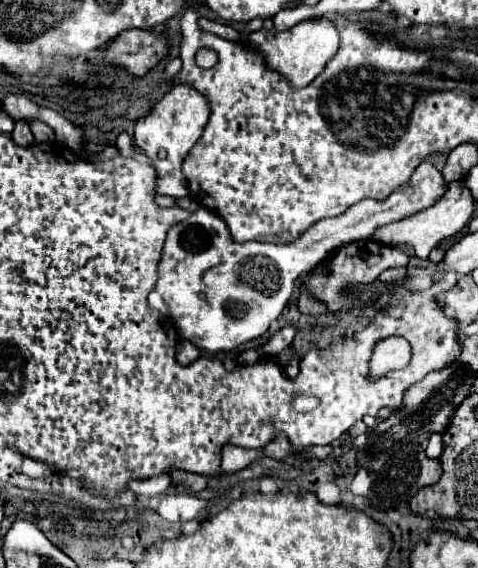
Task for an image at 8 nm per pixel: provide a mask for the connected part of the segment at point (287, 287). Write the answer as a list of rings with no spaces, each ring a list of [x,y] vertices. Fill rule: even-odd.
[[[423,160],[417,166],[415,174],[411,176],[409,184],[395,190],[389,198],[365,200],[351,206],[341,216],[321,220],[293,244],[273,244],[273,242],[255,242],[255,240],[239,244],[231,238],[231,232],[227,224],[223,222],[223,218],[219,218],[209,208],[199,208],[187,220],[175,224],[169,230],[165,246],[163,246],[163,254],[157,266],[159,278],[155,288],[149,292],[149,306],[159,310],[163,316],[171,318],[177,326],[179,336],[193,342],[197,348],[207,350],[211,354],[235,350],[237,346],[263,336],[269,330],[271,322],[275,322],[281,316],[283,308],[287,306],[293,294],[295,280],[301,276],[301,272],[311,272],[321,260],[329,258],[329,254],[335,252],[337,248],[369,238],[375,232],[375,228],[407,218],[423,208],[433,206],[445,194],[445,186],[447,184],[443,180],[443,174],[437,172],[437,168],[429,160]]]

